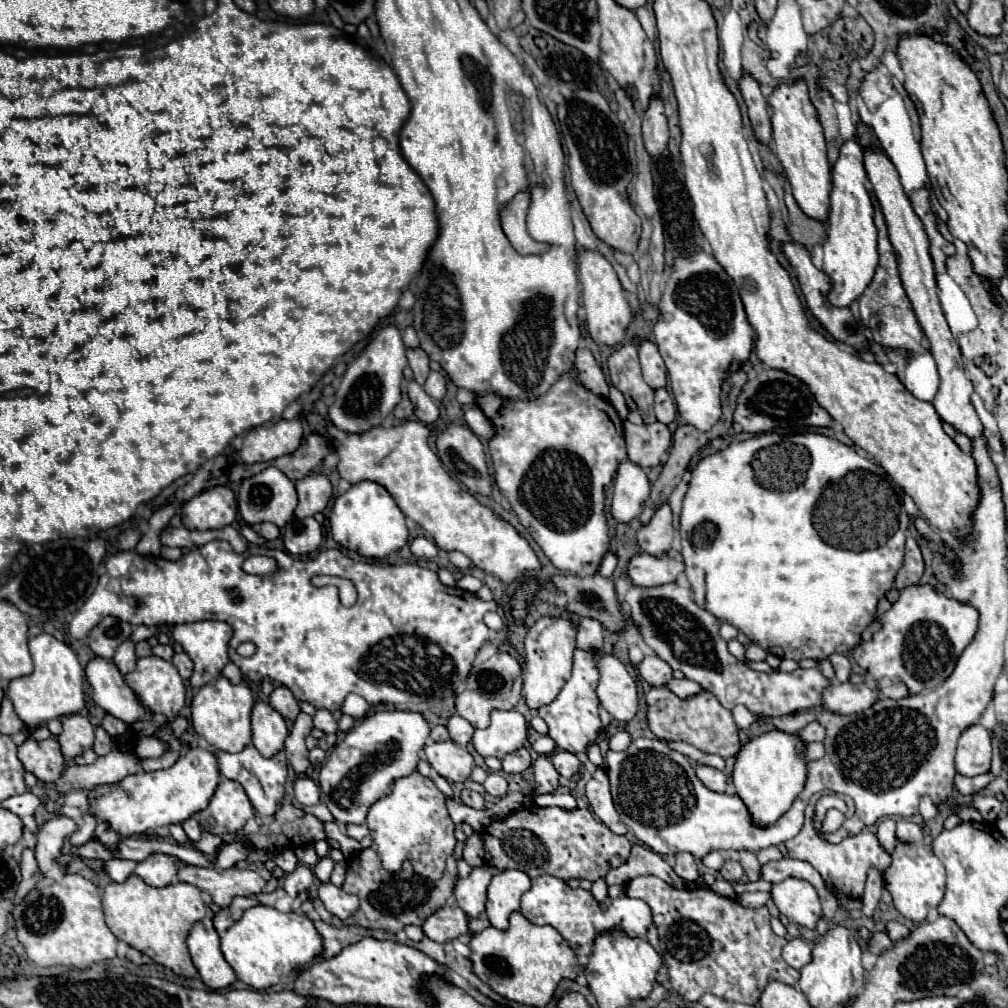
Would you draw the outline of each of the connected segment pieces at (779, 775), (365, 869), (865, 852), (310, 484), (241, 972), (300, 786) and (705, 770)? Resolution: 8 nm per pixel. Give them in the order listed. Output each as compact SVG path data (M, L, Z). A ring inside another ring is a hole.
M769 731L741 747L735 761L733 785L737 797L745 803L753 825L771 827L779 821L783 813L789 811L793 799L801 793L801 787L805 785L805 775L807 771L803 743L795 735L787 735L783 731Z
M373 847L363 849L357 859L349 861L347 877L343 889L359 897L361 907L357 915L349 917L347 925L359 925L365 929L383 929L389 933L401 931L405 925L421 925L429 915L441 909L447 897L453 895L453 887L457 881L457 861L453 857L447 859L447 867L441 879L425 879L421 875L413 875L409 879L401 879L397 873L383 873L381 859Z
M807 809L807 819L805 819L801 833L797 837L785 841L785 847L787 847L787 853L791 859L801 859L801 861L807 861L809 865L813 865L825 883L833 885L837 891L841 891L849 899L861 899L867 871L871 867L885 871L891 865L891 855L879 845L877 837L869 829L865 829L859 835L853 835L849 839L843 839L839 845L831 845L831 843L823 841L811 825L811 809Z
M307 475L295 483L299 505L295 509L295 515L299 519L313 517L315 513L323 511L333 495L333 487L325 475Z
M257 905L245 911L245 915L227 929L221 937L221 951L239 981L253 989L267 989L277 985L297 967L311 963L323 951L323 939L305 915L279 913L273 907Z
M297 777L293 783L293 793L301 805L317 805L319 803L319 787L309 777Z
M699 765L695 769L697 777L701 779L701 783L711 789L711 791L717 791L717 793L723 793L725 791L725 783L727 783L727 777L725 773L721 773L719 769L713 769L713 767L707 767L707 765Z

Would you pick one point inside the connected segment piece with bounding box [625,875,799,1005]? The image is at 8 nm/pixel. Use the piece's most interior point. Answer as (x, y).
(710, 944)

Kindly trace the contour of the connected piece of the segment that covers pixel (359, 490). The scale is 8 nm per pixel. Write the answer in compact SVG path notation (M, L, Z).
M361 481L357 485L351 485L347 493L339 495L333 503L329 521L331 535L341 547L371 559L387 557L389 553L401 549L409 539L409 529L405 525L403 511L397 507L389 491L373 481Z

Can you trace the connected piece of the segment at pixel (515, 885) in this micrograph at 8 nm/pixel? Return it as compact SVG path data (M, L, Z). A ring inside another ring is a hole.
M501 871L491 879L487 917L495 929L507 931L509 915L519 911L521 895L531 889L531 879L523 871Z

